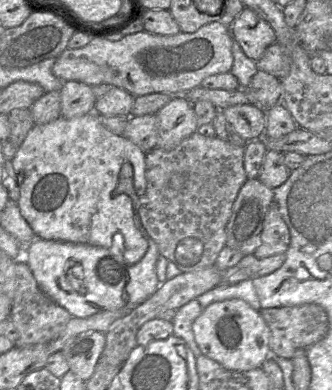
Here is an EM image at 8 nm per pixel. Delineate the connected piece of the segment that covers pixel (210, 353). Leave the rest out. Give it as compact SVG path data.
M228 299L210 304L195 319L192 330L202 354L230 370L247 371L261 368L263 361L272 355L269 348L269 328L265 320L259 311L241 299Z

